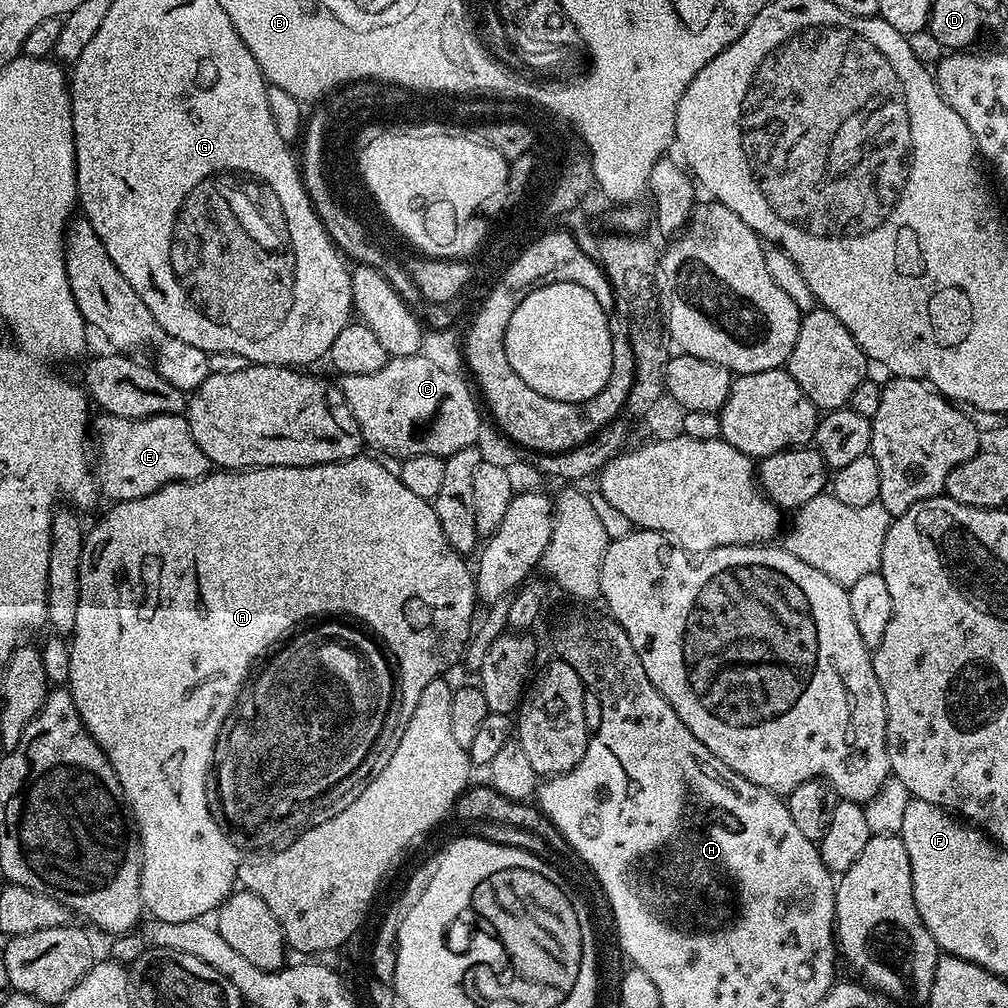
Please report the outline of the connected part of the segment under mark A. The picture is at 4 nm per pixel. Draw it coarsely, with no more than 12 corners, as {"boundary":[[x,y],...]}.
{"boundary":[[367,454],[212,470],[87,529],[66,687],[162,922],[242,853],[216,733],[305,616],[401,725],[476,577]]}

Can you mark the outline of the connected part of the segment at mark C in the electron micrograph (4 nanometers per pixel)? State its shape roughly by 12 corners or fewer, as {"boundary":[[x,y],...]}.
{"boundary":[[419,354],[339,381],[370,449],[447,457],[482,423]]}

